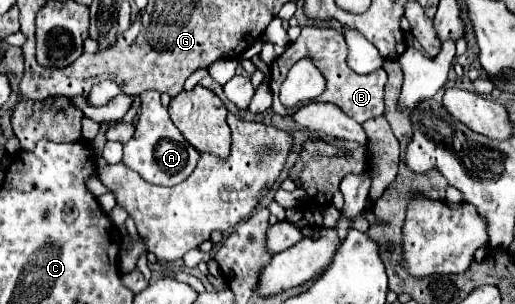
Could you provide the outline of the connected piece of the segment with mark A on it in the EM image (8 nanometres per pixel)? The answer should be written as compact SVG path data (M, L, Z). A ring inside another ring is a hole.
M143 92L141 100L141 114L135 122L137 130L133 138L123 144L123 164L151 184L175 186L195 170L199 152L181 136L181 132L177 132L177 126L171 122L167 108L163 108L159 102L159 92Z

